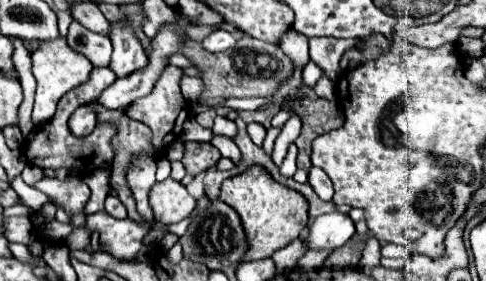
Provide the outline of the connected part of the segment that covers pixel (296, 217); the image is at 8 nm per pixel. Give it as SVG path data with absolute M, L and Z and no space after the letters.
M251 165L247 171L239 173L237 177L225 179L221 189L221 199L233 209L237 209L245 225L245 231L249 233L251 247L249 253L245 255L245 261L271 257L277 249L301 237L301 233L307 229L309 223L309 203L305 201L305 197L299 191L277 183L269 175L269 171L259 165Z

